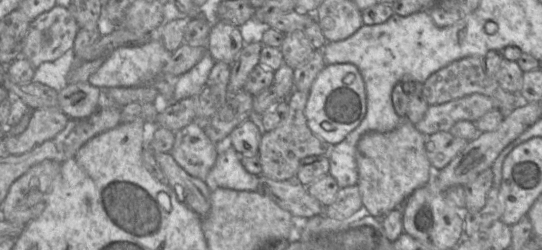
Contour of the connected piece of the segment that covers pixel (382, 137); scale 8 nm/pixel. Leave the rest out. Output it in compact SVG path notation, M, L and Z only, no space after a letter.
M407 119L390 132L368 132L357 144L356 162L363 212L382 218L395 208L403 206L407 198L433 176L426 147L426 136Z

